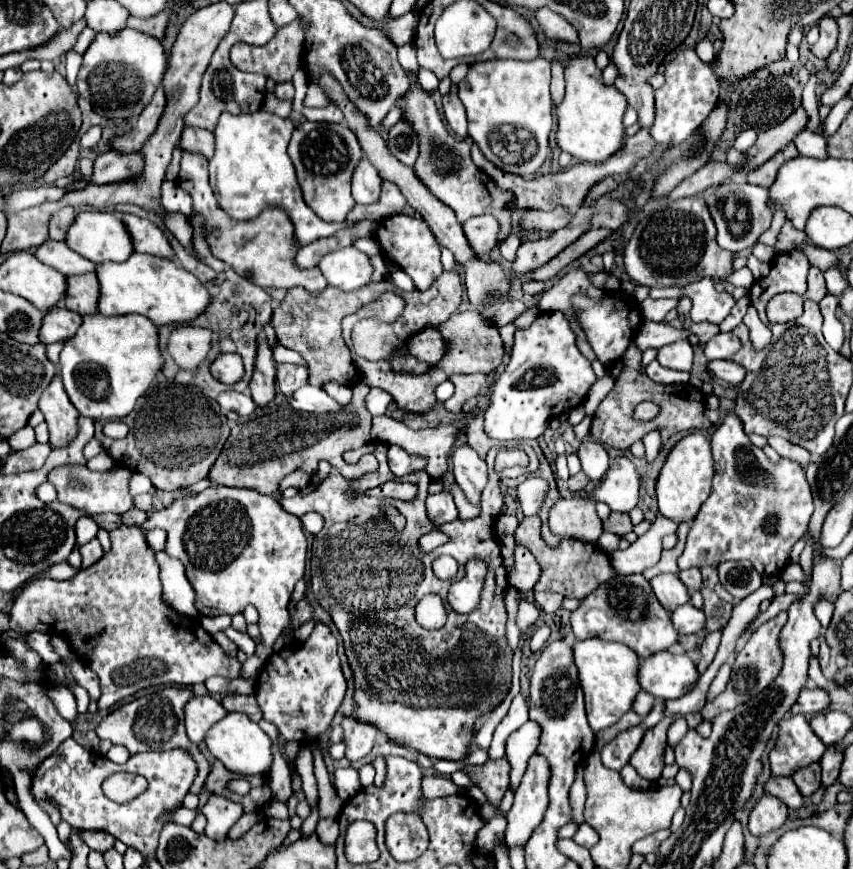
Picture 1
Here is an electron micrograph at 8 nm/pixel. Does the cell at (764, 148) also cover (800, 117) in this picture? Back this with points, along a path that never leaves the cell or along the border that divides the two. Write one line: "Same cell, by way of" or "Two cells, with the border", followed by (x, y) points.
Same cell, by way of (782, 134)

